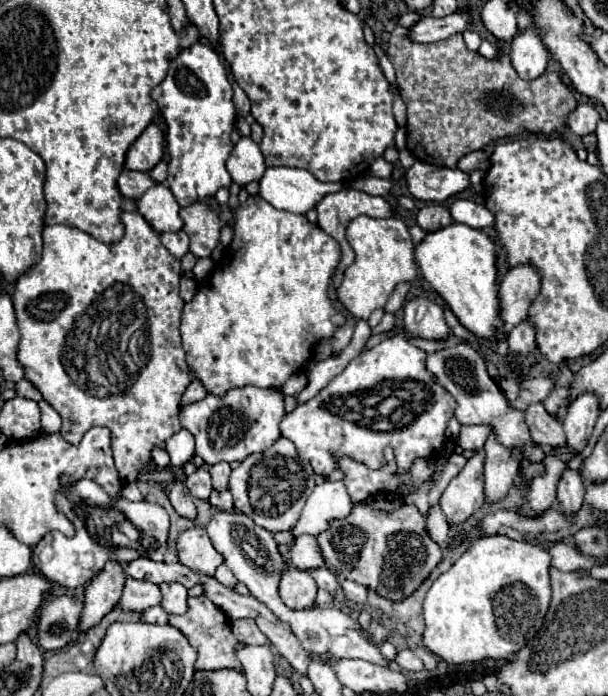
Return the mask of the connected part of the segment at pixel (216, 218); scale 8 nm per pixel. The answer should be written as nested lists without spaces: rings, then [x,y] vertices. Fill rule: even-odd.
[[[212,199],[180,209],[180,217],[184,219],[184,231],[190,237],[190,251],[196,257],[208,257],[216,247],[222,229],[220,215],[214,209]]]

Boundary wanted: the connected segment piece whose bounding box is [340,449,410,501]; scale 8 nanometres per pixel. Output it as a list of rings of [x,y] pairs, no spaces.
[[[386,449],[386,465],[378,471],[372,471],[364,467],[362,463],[356,463],[352,459],[342,459],[340,467],[344,471],[344,485],[354,501],[364,501],[374,495],[396,495],[398,485],[406,483],[410,475],[398,475],[394,465],[394,455],[390,449]]]

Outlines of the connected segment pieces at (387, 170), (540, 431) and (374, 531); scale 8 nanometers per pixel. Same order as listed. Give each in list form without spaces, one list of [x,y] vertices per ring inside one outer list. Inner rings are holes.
[[[379,157],[374,161],[374,163],[370,167],[370,174],[373,176],[390,179],[393,172],[393,165],[385,161],[383,157]]]
[[[532,403],[526,409],[526,423],[532,431],[532,439],[538,441],[540,445],[544,445],[548,449],[566,445],[566,435],[564,435],[562,425],[546,413],[542,403]]]
[[[404,505],[402,509],[392,511],[392,513],[374,511],[370,507],[356,507],[352,515],[348,515],[346,519],[332,521],[330,529],[318,535],[318,543],[320,543],[324,559],[340,575],[396,603],[410,597],[428,579],[432,569],[442,561],[442,549],[438,547],[438,543],[430,539],[426,531],[426,515],[422,515],[418,507],[410,507],[410,505]]]

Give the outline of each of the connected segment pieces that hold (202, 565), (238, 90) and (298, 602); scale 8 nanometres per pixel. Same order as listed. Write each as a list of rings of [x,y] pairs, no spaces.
[[[204,527],[186,529],[178,537],[178,557],[182,565],[204,575],[214,575],[218,565],[224,563],[222,555],[210,543],[210,537]]]
[[[232,81],[232,89],[234,89],[234,107],[236,107],[236,113],[238,113],[238,117],[246,117],[250,113],[250,99],[246,97],[244,89],[236,81]]]
[[[290,567],[280,581],[280,597],[290,609],[306,609],[314,605],[316,599],[316,581],[308,571]]]

